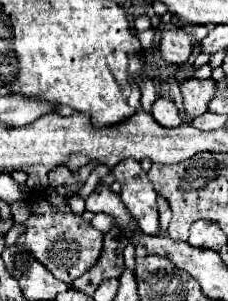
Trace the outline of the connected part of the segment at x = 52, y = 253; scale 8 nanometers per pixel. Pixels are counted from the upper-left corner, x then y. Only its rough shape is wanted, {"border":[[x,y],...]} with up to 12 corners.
{"border":[[35,195],[29,247],[57,279],[71,283],[103,251],[103,233],[69,205]]}

